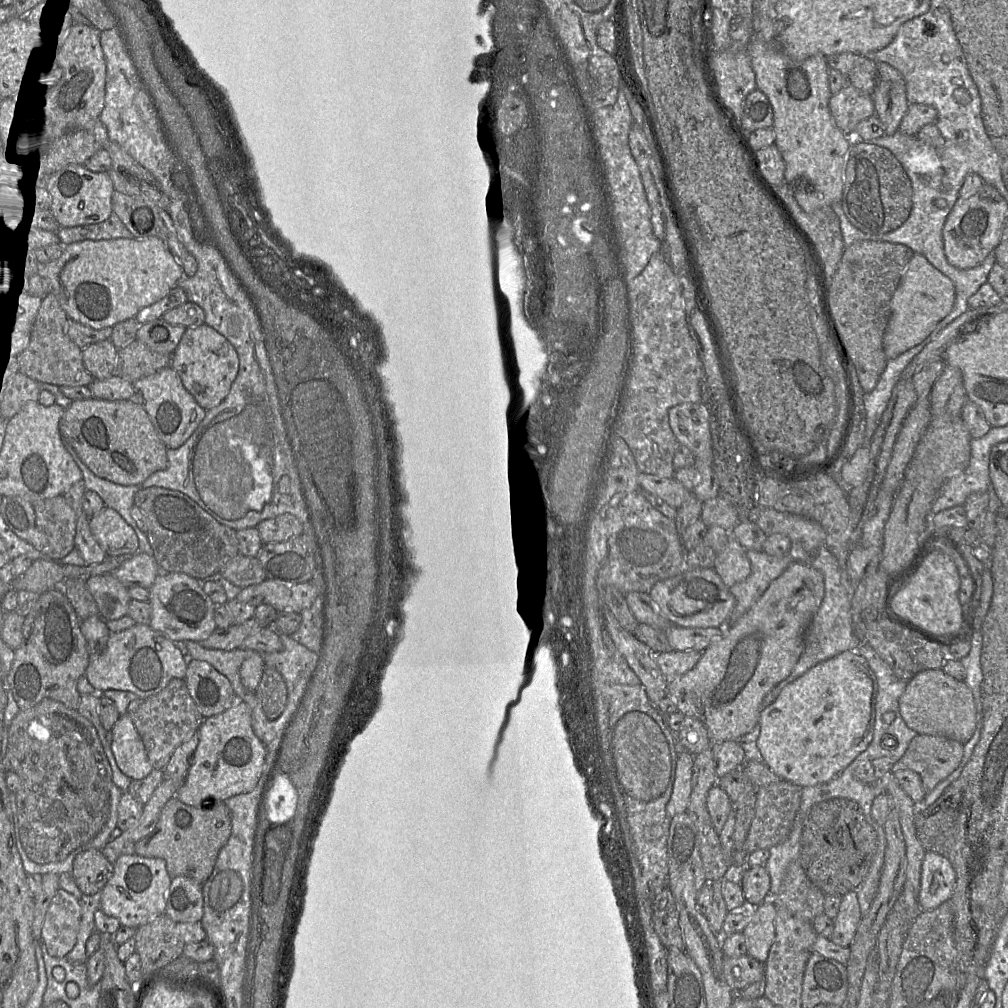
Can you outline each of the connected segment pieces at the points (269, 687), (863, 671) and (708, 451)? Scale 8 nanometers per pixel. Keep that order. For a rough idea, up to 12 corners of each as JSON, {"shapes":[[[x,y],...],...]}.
{"shapes":[[[264,665],[254,691],[269,720],[287,704],[282,675]],[[845,651],[786,685],[757,747],[781,780],[830,782],[873,739],[877,682]],[[701,402],[676,405],[669,421],[679,444],[712,466],[709,415]]]}

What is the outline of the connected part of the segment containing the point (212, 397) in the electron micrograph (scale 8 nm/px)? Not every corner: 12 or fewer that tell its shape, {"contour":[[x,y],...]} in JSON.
{"contour":[[203,323],[186,327],[169,365],[205,410],[228,395],[239,357]]}

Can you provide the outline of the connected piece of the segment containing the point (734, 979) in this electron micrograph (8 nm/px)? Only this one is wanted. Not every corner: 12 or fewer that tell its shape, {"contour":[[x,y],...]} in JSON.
{"contour":[[745,954],[724,957],[733,991],[764,978],[764,965]]}

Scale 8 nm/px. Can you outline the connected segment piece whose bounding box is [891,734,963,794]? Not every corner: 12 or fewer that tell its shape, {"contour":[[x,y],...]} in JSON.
{"contour":[[918,734],[891,771],[928,794],[958,767],[961,743]]}

